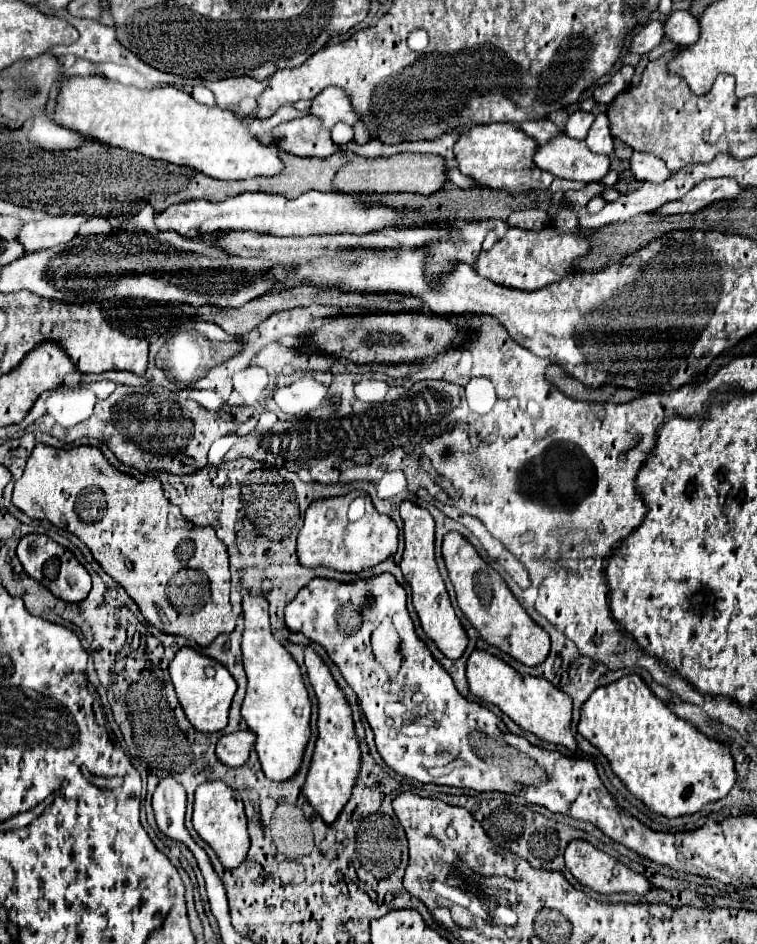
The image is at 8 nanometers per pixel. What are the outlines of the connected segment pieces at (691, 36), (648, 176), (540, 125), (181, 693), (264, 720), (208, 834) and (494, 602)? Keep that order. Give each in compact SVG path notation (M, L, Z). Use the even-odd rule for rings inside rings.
M673 11L665 21L665 37L675 45L693 45L701 35L699 19L687 11Z
M633 153L631 171L639 181L651 181L651 183L665 183L671 177L667 165L651 153Z
M529 121L529 125L521 125L521 131L525 131L531 137L537 137L537 141L541 145L553 141L555 137L559 137L563 131L553 123L553 121Z
M181 647L175 655L175 659L169 663L169 675L171 675L173 687L177 691L179 703L183 707L187 719L191 721L191 725L197 731L213 733L213 731L225 729L229 707L231 707L233 695L237 691L237 683L219 661L197 653L193 647Z
M249 595L243 599L245 631L241 641L243 665L247 673L247 695L241 707L241 717L247 727L257 735L255 751L261 755L263 773L273 781L287 781L297 773L305 745L309 741L311 703L303 685L301 669L291 653L273 637L269 627L269 603L261 595Z
M223 781L201 783L195 791L193 803L193 819L191 819L199 837L217 853L223 867L239 867L249 849L249 835L247 835L247 817L243 811L241 797L235 789L229 789Z
M457 531L443 537L443 561L449 571L449 579L455 587L459 609L465 613L469 623L479 631L479 635L493 647L515 657L519 663L535 667L549 655L549 635L543 631L519 605L519 601L509 591L503 577L487 565L475 547Z

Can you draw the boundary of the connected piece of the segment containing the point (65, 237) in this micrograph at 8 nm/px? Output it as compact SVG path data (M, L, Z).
M51 215L41 221L25 223L17 239L29 253L49 249L75 239L81 223L85 223L87 219L91 219L91 215Z

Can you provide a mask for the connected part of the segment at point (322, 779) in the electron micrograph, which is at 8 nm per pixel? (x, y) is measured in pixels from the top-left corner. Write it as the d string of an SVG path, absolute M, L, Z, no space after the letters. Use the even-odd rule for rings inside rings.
M305 649L305 667L309 683L317 695L319 701L319 717L317 717L317 743L311 757L311 765L305 777L303 795L311 803L311 807L323 817L325 823L333 823L345 803L351 797L351 787L355 785L355 779L359 775L359 745L355 739L355 727L351 719L349 703L345 701L343 691L337 687L335 679L331 677L327 665L321 661L321 657L311 649Z

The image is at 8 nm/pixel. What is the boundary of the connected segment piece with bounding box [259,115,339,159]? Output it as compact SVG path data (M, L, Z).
M313 115L281 123L271 131L271 135L259 135L259 139L267 143L281 139L283 151L301 157L327 159L339 151L339 147L331 141L331 131L323 129Z

